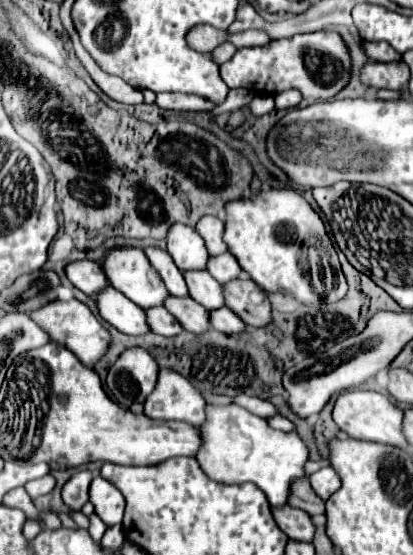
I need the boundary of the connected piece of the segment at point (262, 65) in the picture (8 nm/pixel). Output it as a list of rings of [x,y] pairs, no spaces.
[[[315,31],[271,41],[263,47],[239,49],[231,61],[221,65],[221,77],[229,89],[243,87],[253,93],[277,95],[287,89],[301,91],[307,101],[335,97],[351,79],[351,55],[339,33]]]

